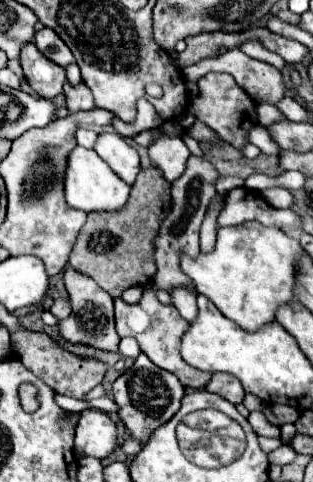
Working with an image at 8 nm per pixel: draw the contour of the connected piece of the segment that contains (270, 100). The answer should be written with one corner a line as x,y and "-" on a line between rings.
230,50
222,56
218,56
216,60
202,60
198,64
192,64
188,68
182,70
186,80
188,82
198,82
200,76
208,74
208,72
228,72
236,78
236,82
256,100
256,102
266,102
266,104
278,104
284,96
286,96
286,84
284,84
284,76
280,70
276,70
274,66
266,64
266,62
260,62
260,60
254,60
250,56
246,56
242,50

